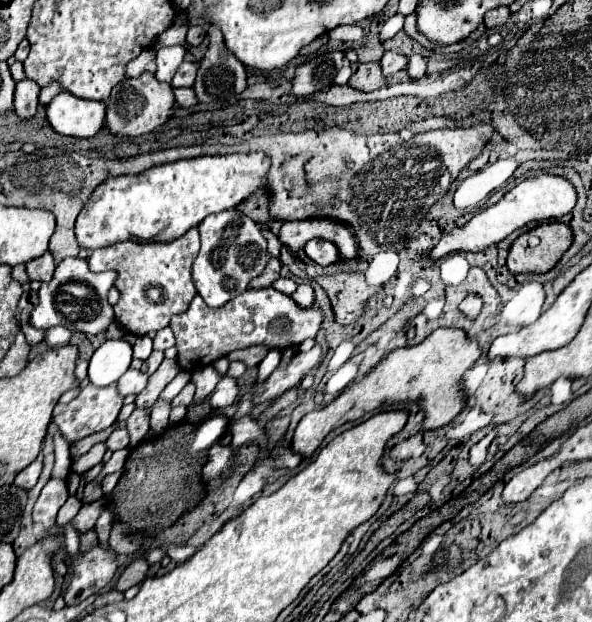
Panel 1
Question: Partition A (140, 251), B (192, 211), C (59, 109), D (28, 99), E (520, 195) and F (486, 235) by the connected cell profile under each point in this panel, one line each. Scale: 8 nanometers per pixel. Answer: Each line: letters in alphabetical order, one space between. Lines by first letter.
A
B
C
D
E F

